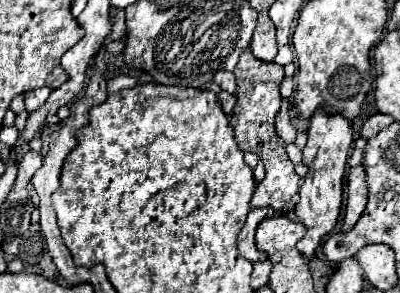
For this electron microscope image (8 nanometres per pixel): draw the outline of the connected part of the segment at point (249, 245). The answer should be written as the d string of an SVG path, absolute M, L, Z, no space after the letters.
M251 208L251 210L259 210L259 212L249 212L247 222L237 236L237 248L239 248L239 254L245 256L247 260L259 262L259 260L267 260L267 256L265 256L265 252L257 250L257 246L255 246L255 228L269 214L271 208Z

